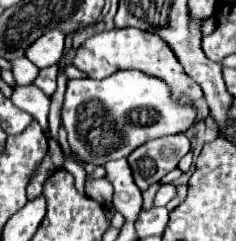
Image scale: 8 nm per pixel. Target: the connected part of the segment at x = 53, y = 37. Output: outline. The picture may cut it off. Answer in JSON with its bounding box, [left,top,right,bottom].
[27,28,65,68]

